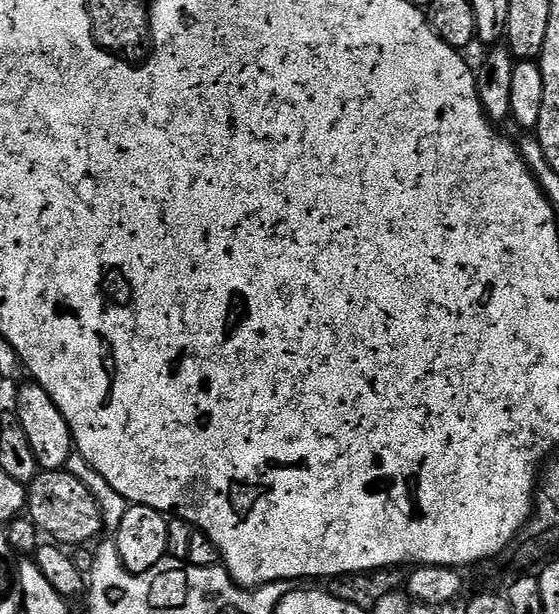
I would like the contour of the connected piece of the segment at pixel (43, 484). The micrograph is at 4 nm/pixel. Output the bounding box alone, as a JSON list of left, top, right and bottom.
[25,469,104,547]

